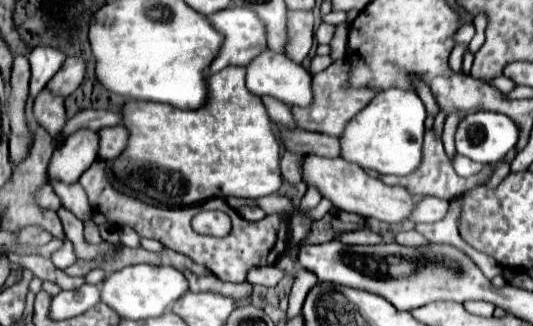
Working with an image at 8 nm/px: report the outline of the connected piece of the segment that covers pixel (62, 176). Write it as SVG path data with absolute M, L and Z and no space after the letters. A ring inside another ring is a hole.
M78 128L62 142L62 146L54 148L48 176L62 182L76 182L98 158L98 142L96 130Z

